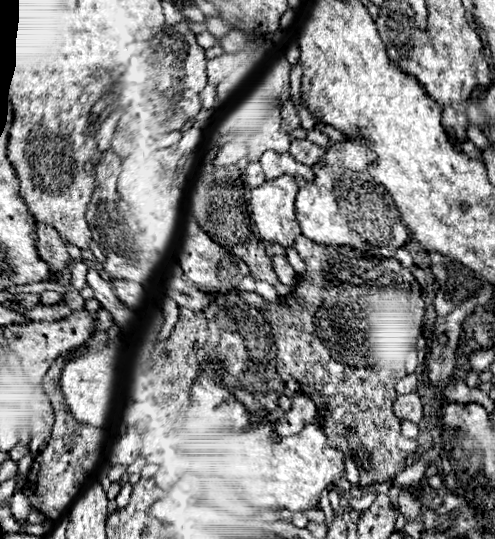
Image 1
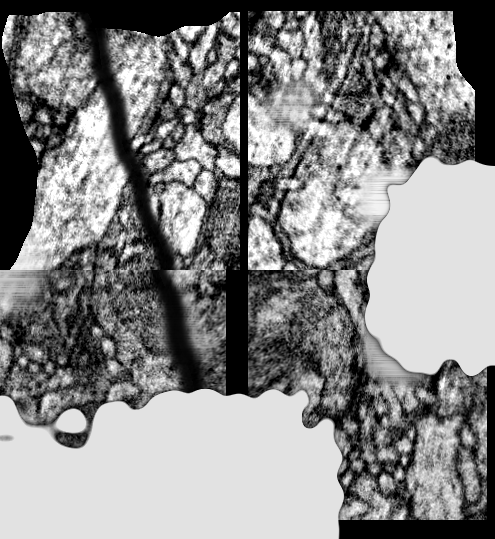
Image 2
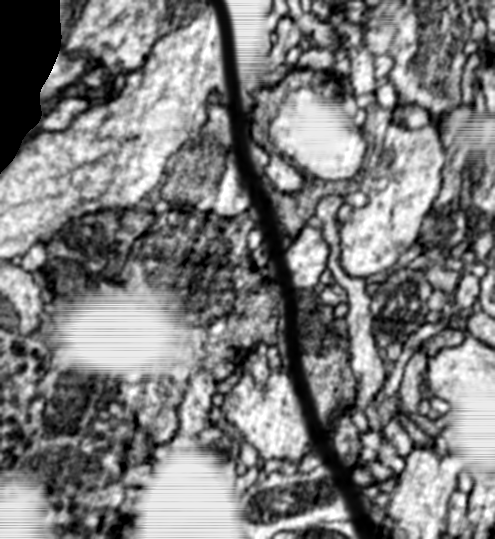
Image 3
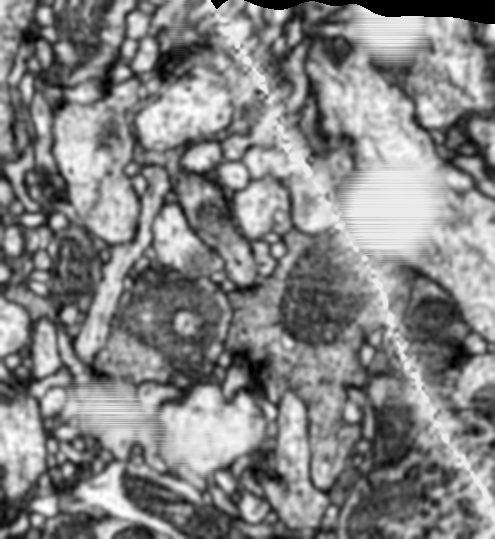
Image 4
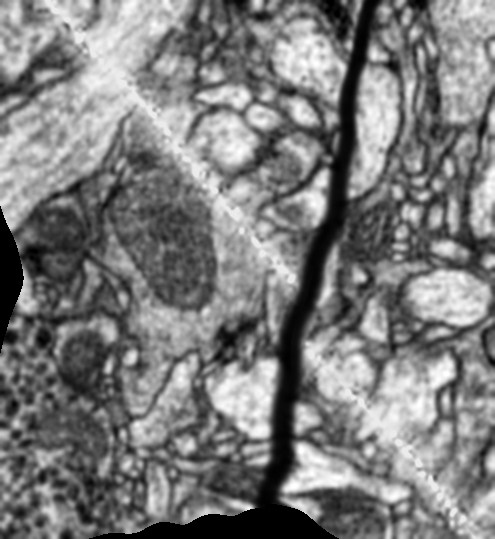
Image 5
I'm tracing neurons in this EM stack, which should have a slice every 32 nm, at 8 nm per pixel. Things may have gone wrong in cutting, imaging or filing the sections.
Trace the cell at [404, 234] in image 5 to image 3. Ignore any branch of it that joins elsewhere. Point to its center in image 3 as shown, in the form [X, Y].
[438, 299]

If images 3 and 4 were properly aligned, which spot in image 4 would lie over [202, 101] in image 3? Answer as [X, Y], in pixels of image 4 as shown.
[362, 154]

